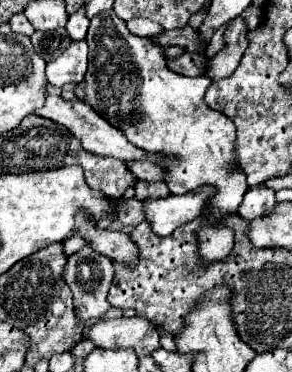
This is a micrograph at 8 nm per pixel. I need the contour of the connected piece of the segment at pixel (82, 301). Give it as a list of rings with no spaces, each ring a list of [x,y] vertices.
[[[89,244],[83,246],[79,252],[75,252],[73,256],[69,256],[63,278],[69,284],[69,288],[73,290],[75,316],[77,316],[79,322],[101,320],[111,310],[111,306],[107,302],[107,292],[109,292],[109,286],[111,286],[111,280],[113,280],[113,266],[111,266],[109,258],[95,252]]]

